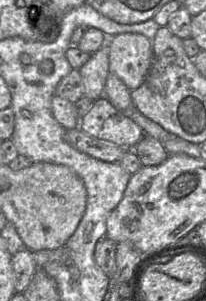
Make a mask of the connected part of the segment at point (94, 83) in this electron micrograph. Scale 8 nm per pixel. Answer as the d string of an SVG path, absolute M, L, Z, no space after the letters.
M107 43L91 54L90 59L79 69L84 85L84 95L96 100L104 95L109 72L109 50Z

